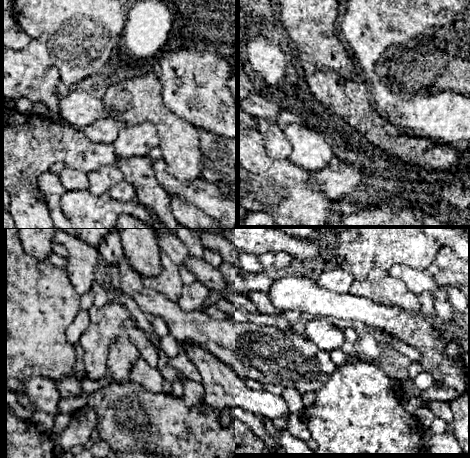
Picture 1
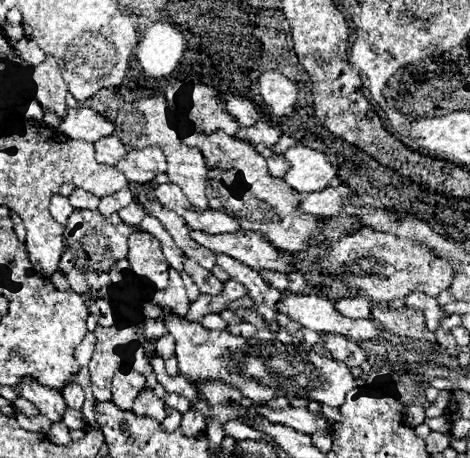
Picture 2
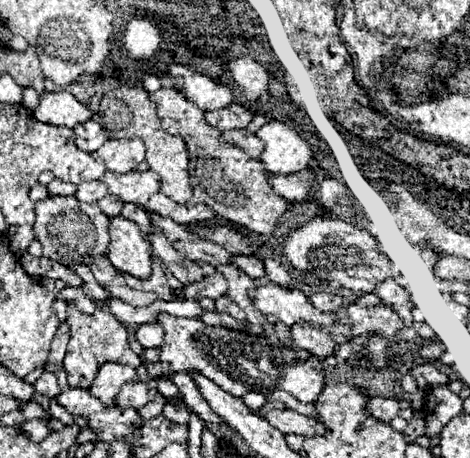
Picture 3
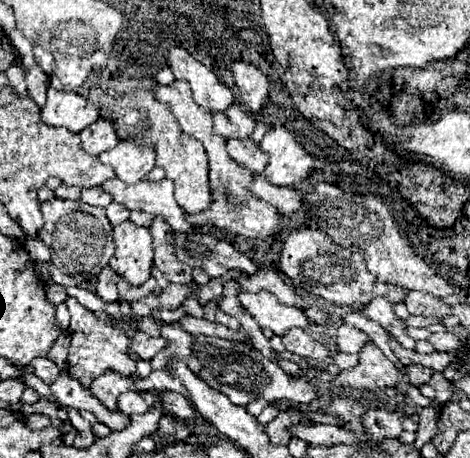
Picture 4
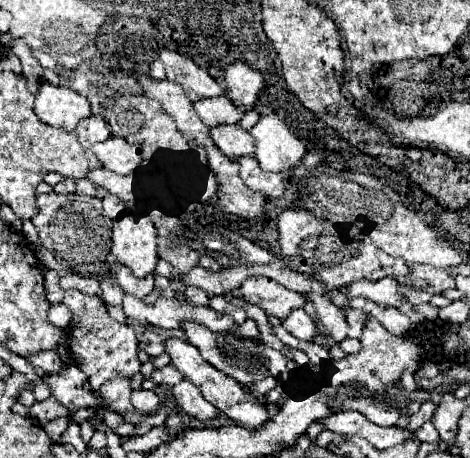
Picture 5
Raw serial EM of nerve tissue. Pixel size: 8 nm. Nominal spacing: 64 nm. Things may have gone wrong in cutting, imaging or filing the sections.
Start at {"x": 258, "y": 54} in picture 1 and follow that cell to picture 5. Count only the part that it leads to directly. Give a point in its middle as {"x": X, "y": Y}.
{"x": 242, "y": 84}

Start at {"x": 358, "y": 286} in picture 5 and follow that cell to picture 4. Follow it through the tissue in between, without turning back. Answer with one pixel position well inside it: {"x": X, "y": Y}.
{"x": 381, "y": 311}

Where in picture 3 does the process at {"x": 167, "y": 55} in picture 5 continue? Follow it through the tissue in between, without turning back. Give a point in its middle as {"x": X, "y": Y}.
{"x": 210, "y": 96}

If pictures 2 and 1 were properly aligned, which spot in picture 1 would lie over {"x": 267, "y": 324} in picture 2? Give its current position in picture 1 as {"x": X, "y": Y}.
{"x": 245, "y": 306}

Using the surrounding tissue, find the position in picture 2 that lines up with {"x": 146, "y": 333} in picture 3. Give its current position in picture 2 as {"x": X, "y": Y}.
{"x": 163, "y": 348}

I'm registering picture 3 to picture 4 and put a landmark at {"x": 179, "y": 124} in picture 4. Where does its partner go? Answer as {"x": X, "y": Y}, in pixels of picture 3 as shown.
{"x": 163, "y": 124}

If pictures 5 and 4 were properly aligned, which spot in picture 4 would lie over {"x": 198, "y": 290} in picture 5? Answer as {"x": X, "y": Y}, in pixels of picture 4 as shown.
{"x": 188, "y": 299}

